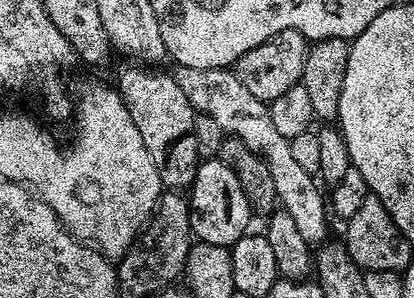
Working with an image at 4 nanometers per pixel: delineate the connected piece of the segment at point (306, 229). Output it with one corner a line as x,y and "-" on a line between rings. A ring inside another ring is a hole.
176,67
174,71
182,93
186,93
186,101
197,113
206,117
214,117
218,125
222,125
225,136
242,141
254,153
258,153
270,165
270,174
274,176
274,189
279,206
298,224
302,238
310,245
320,245
329,238
328,219
330,211
326,206
326,195
320,192
321,184
306,169
298,166
295,157
290,157
289,139
282,137
278,129
274,129
274,121
270,121
269,104
264,103
242,81
238,81
235,70
219,67
218,69
190,69

